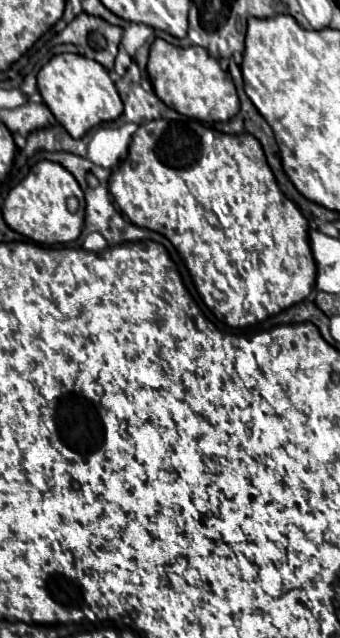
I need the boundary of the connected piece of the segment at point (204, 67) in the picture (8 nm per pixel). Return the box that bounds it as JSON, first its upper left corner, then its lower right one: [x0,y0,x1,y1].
[148,39,240,121]

